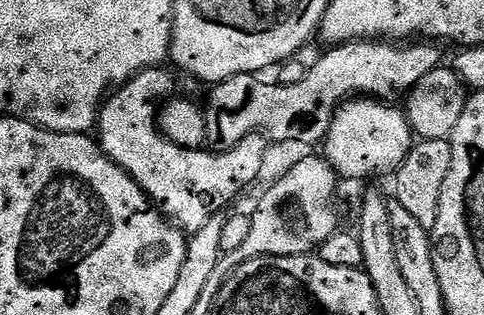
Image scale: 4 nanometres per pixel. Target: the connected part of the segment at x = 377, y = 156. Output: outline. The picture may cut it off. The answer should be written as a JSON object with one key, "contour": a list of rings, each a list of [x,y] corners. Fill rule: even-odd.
{"contour":[[[347,99],[334,110],[334,117],[330,120],[330,126],[324,140],[324,156],[339,178],[346,177],[374,177],[377,173],[393,174],[395,169],[404,163],[410,146],[416,138],[410,121],[401,108],[393,109],[393,104],[381,99]]]}

